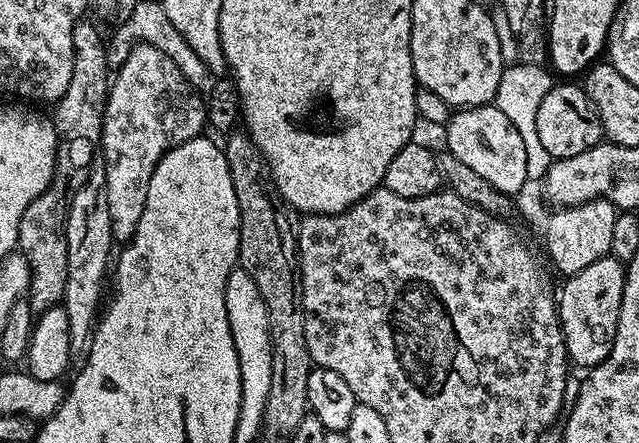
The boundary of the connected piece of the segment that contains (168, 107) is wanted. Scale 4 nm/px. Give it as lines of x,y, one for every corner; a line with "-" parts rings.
139,42
131,45
127,58
113,75
110,92
106,96
106,111
102,113
100,162
106,168
108,216
112,216
112,236
115,243
129,242
136,232
136,224
140,224
140,215
144,212
144,200
148,200
148,180
152,180
156,164
160,164
160,160
172,148
199,137
206,125
203,95
190,86
180,68
152,44

